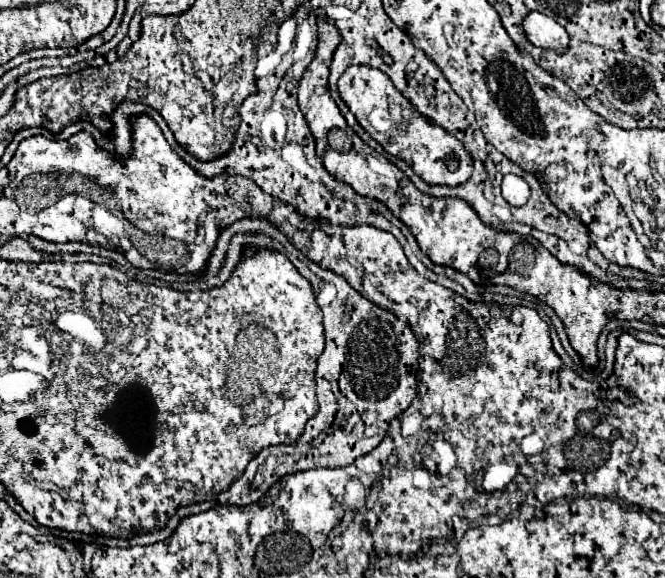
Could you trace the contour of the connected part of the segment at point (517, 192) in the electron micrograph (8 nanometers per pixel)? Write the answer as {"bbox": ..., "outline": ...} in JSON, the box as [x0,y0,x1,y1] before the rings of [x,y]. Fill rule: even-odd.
{"bbox":[501,175,530,207],"outline":[[[506,175],[501,183],[501,192],[504,199],[514,205],[514,207],[522,207],[526,205],[528,197],[530,197],[530,187],[526,185],[526,181],[518,175]]]}

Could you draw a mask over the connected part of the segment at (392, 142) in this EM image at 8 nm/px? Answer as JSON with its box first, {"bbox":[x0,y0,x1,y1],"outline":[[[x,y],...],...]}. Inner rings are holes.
{"bbox":[338,67,472,185],"outline":[[[350,67],[338,81],[340,97],[348,105],[348,109],[354,113],[356,121],[364,127],[364,131],[378,141],[390,155],[398,155],[404,159],[410,159],[414,173],[426,181],[428,185],[462,185],[472,175],[472,163],[468,153],[464,151],[464,145],[456,141],[456,137],[450,137],[444,129],[438,129],[436,125],[428,125],[422,115],[414,113],[414,107],[408,105],[408,101],[394,89],[394,85],[388,81],[388,77],[376,69],[370,67]]]}

